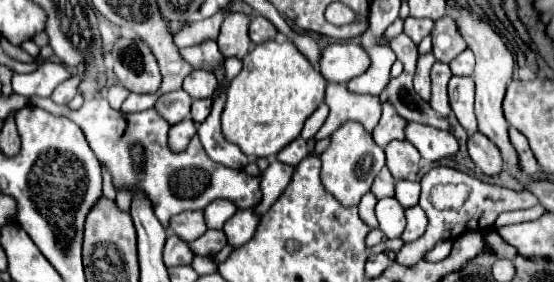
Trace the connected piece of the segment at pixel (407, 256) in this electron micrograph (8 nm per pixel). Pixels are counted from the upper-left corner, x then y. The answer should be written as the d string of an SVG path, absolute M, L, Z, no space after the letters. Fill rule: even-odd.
M433 167L429 173L423 175L421 179L421 201L419 205L423 207L423 211L427 213L429 217L429 225L427 225L427 231L423 233L423 237L419 237L417 241L413 243L405 243L401 247L401 251L397 253L395 261L399 265L417 265L419 261L423 261L423 257L439 243L439 241L453 241L457 239L461 233L467 233L467 231L473 231L473 229L479 229L479 231L485 231L489 227L493 227L495 219L499 213L503 211L515 211L515 209L531 209L533 207L533 195L527 193L527 191L513 191L513 189L505 189L505 187L499 187L499 185L491 185L491 183L483 183L463 171L457 171L457 169L451 169L451 167ZM437 183L467 183L471 187L469 191L469 197L467 201L463 203L461 209L435 209L429 201L429 193L431 193L431 187L437 185Z

